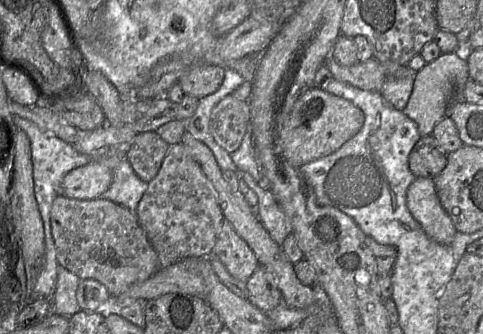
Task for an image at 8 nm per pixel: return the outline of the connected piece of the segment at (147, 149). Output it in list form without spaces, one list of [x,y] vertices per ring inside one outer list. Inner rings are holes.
[[[155,131],[137,134],[126,147],[126,159],[146,183],[157,175],[170,146]]]

